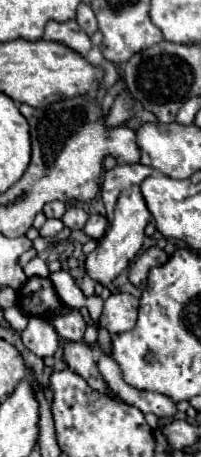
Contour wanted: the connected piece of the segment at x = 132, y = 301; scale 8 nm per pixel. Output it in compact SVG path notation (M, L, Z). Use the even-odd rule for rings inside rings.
M112 294L104 302L100 324L112 336L116 336L134 328L136 314L138 314L138 298L134 298L132 294Z

